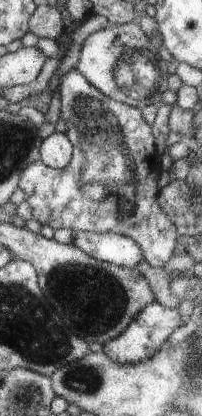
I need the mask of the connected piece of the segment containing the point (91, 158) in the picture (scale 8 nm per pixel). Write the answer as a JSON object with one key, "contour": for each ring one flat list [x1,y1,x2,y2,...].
{"contour":[[74,69,64,78,60,115,65,118,70,138,76,146,73,161,65,169,55,169,41,160,28,165,21,180,21,188,35,210,35,218,55,230,71,228,75,232,116,233,136,239,145,250,145,258,161,269,174,258,180,231,160,202,158,176,167,168,166,157,159,153,153,125,146,122,142,109,117,101,94,86,82,71]]}

